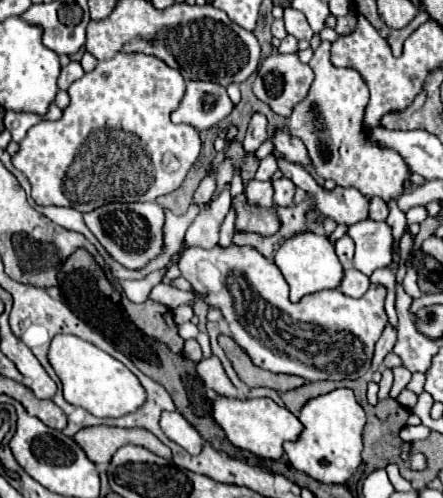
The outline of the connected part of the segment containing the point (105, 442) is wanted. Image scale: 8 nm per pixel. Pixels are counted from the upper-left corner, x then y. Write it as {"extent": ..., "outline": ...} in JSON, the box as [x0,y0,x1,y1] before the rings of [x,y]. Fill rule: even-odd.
{"extent":[73,425,171,465],"outline":[[[97,425],[97,427],[85,427],[77,431],[73,439],[93,463],[103,463],[103,465],[107,465],[111,461],[111,455],[127,443],[141,445],[159,457],[167,457],[167,459],[171,457],[169,447],[165,447],[147,429],[121,429],[121,427]]]}

